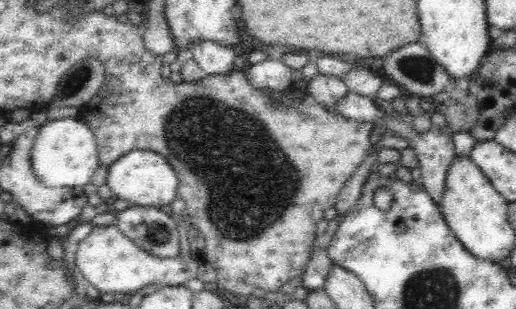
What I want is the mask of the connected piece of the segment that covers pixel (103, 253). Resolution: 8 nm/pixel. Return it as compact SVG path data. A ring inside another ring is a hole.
M115 224L110 226L95 226L75 251L76 266L87 279L89 284L95 286L99 293L135 292L151 282L166 284L166 286L186 286L187 282L196 278L199 259L196 255L187 258L159 258L153 254L139 249L127 236L123 235Z

